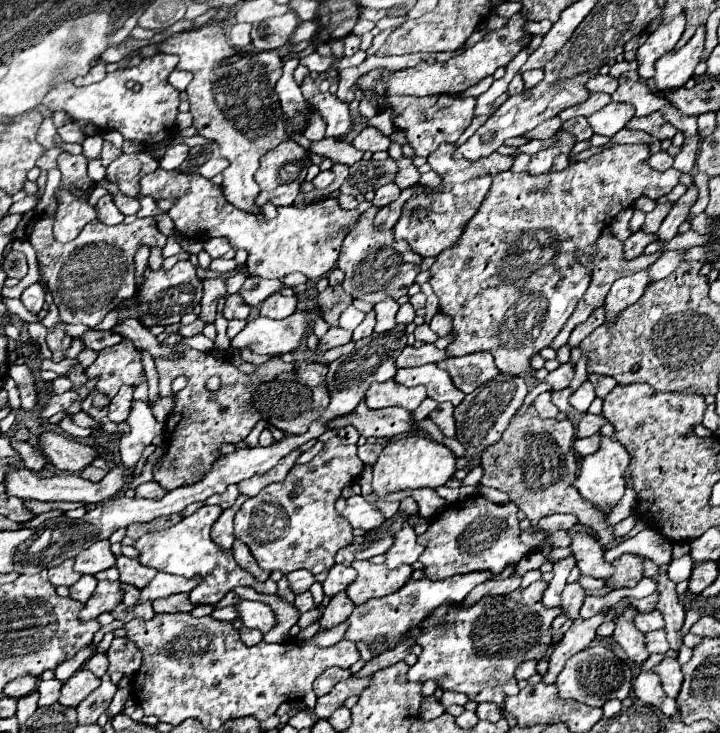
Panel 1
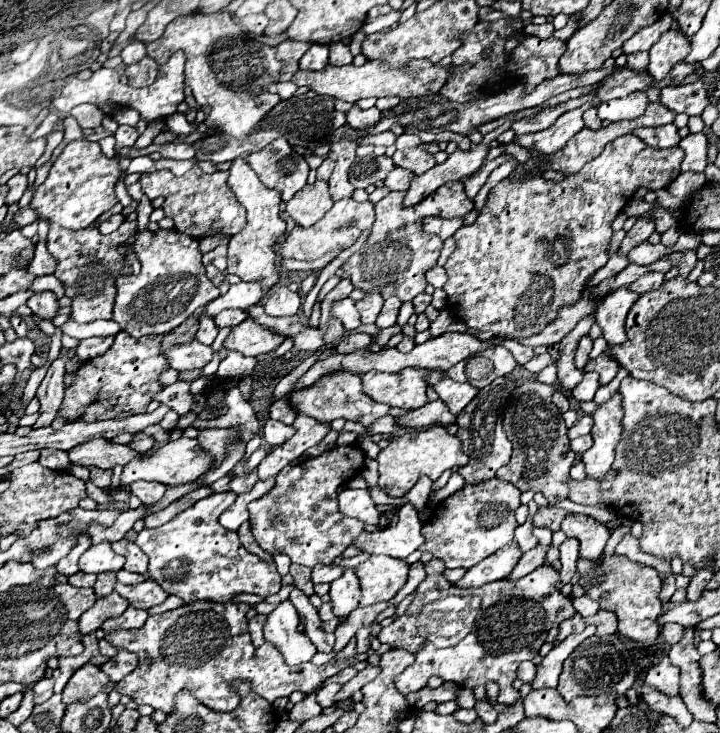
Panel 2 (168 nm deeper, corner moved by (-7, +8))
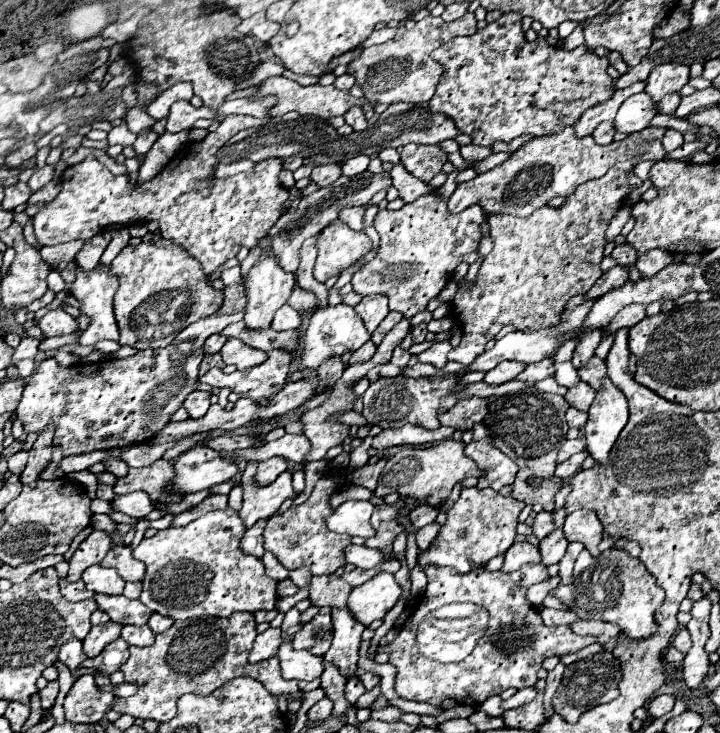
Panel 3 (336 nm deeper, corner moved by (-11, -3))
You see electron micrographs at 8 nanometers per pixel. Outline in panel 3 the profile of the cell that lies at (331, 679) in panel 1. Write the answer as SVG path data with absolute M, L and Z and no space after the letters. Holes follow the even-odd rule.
M350 677L350 679L348 679L348 683L346 683L346 687L344 687L346 701L354 705L354 703L358 701L358 697L360 697L364 691L366 691L366 689L364 689L364 685L360 683L360 679L358 679L358 677Z

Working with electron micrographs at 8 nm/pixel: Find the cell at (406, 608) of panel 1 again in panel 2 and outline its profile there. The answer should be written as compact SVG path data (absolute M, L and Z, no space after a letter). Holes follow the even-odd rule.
M516 542L508 544L508 548L502 548L500 552L496 552L496 556L488 556L480 564L472 566L466 572L466 576L458 582L458 588L480 588L488 582L504 580L518 564L520 556L522 556L520 546Z

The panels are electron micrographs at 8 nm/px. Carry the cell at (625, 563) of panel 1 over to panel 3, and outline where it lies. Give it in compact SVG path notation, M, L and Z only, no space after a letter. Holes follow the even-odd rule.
M584 549L574 565L574 581L570 585L558 585L552 595L568 605L576 615L580 615L580 619L616 623L622 635L636 641L648 639L658 631L654 613L664 601L664 591L648 573L644 563L620 549L602 551L600 559L592 559L592 555Z

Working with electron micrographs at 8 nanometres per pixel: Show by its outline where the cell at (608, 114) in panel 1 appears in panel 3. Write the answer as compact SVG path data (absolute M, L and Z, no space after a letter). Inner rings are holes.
M638 93L628 97L626 103L618 109L618 115L614 119L614 129L620 133L634 133L642 131L650 125L652 117L656 115L654 101L648 93Z

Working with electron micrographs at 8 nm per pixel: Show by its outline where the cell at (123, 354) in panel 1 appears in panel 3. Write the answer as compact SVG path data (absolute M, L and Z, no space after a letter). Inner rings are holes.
M246 309L234 313L216 311L182 329L164 349L144 349L126 359L106 359L92 365L76 363L72 367L60 367L54 359L44 359L24 387L16 417L28 433L40 433L48 423L56 423L54 445L60 445L64 455L112 449L114 453L104 463L110 473L122 477L128 465L118 459L120 449L144 443L170 421L186 395L196 389L206 339L226 325L242 321L244 313Z

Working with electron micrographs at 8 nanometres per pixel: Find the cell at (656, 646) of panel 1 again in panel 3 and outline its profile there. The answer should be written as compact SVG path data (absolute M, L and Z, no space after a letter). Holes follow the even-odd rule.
M680 629L680 631L674 635L674 641L672 641L672 645L674 645L678 651L682 651L682 653L688 653L688 649L690 649L690 645L692 645L688 631L686 631L686 629Z

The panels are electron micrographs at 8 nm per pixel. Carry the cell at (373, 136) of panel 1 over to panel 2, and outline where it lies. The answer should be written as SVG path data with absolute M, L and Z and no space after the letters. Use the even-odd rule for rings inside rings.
M356 104L348 110L348 124L352 126L352 128L356 128L356 130L368 130L368 128L372 128L372 126L376 126L378 124L378 120L380 120L380 110L376 108L376 106L372 106L372 108L368 108L368 110L362 110L362 108L358 108Z

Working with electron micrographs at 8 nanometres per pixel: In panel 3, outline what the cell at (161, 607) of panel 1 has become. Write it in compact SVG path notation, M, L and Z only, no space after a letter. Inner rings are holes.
M154 613L154 615L150 617L150 621L148 621L148 627L150 627L154 633L162 633L162 631L166 631L172 623L174 623L174 619L170 619L170 617L166 617L166 615L160 615L160 613Z

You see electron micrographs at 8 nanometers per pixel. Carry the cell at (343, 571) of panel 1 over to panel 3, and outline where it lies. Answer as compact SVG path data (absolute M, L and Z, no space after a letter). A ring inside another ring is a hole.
M348 607L332 609L334 639L332 639L332 647L324 655L346 677L352 677L358 669L358 647L360 647L360 641L362 641L362 631L366 629L352 615L354 613Z

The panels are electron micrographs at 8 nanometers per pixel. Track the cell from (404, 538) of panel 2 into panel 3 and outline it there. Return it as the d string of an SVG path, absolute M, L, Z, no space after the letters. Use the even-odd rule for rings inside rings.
M348 545L344 549L346 561L360 569L374 569L386 561L386 553L380 549L370 549L366 545Z

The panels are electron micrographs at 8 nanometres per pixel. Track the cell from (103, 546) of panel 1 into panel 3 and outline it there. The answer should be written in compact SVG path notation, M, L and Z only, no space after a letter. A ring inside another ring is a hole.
M100 565L88 567L84 571L82 579L84 579L86 587L92 589L94 593L106 593L106 595L120 595L126 585L126 581L118 575L116 569L100 567Z

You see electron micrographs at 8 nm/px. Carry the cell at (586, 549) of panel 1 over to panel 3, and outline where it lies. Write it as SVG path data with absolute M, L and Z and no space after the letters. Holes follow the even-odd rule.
M574 511L564 521L564 535L568 541L580 541L592 557L600 555L598 543L602 541L602 523L594 511Z

